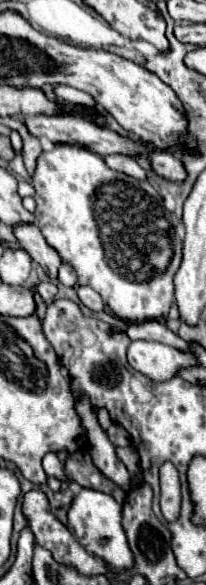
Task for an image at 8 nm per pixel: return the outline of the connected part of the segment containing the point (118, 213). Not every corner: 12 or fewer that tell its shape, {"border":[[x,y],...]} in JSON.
{"border":[[55,144],[35,224],[129,322],[159,320],[181,264],[145,180]]}

